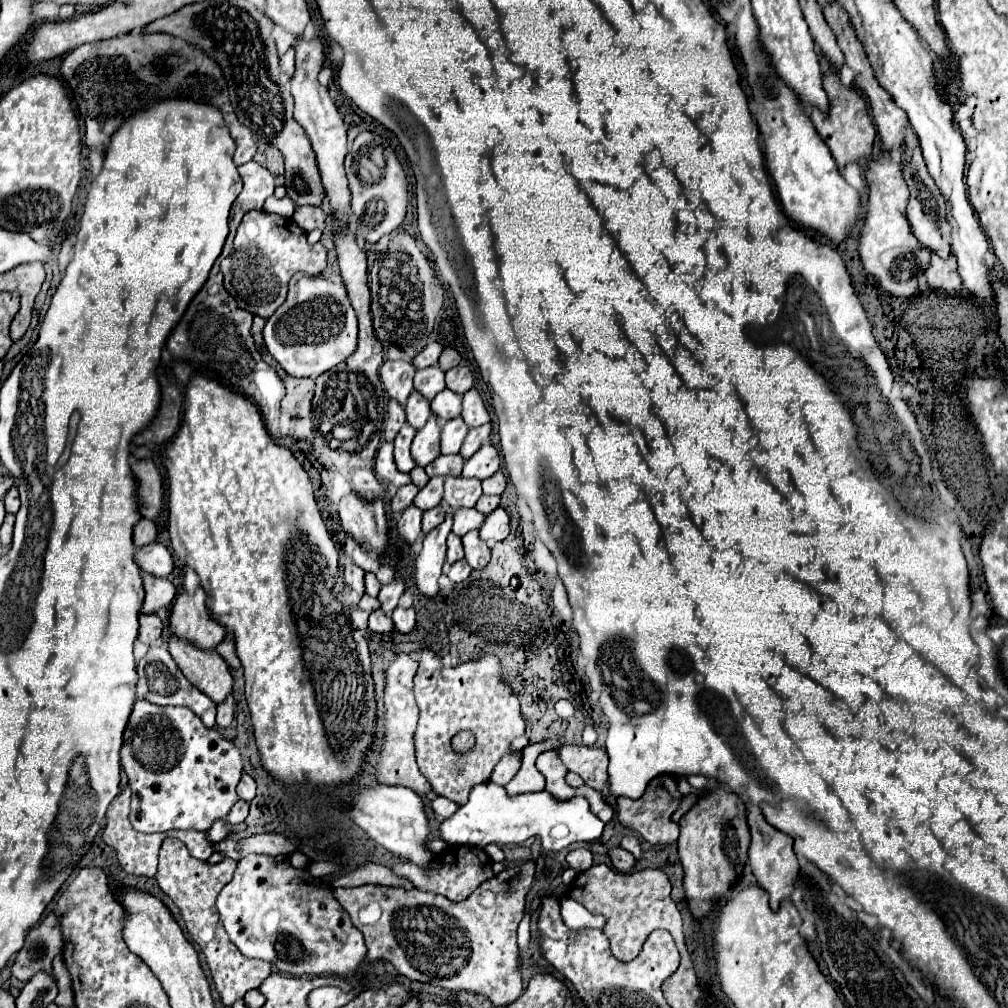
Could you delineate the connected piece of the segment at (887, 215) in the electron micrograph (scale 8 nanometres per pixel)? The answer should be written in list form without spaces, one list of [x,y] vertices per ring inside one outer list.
[[[884,152],[884,158],[870,162],[866,170],[866,180],[870,188],[868,196],[868,210],[866,210],[866,220],[862,228],[862,238],[860,238],[860,256],[864,262],[864,268],[868,274],[876,276],[880,280],[880,286],[890,292],[892,296],[902,296],[902,298],[912,298],[918,288],[916,286],[896,286],[896,282],[890,278],[890,264],[907,253],[918,252],[920,244],[916,236],[912,234],[910,222],[906,218],[906,204],[908,204],[908,188],[902,178],[902,168],[900,160],[896,156],[888,156]]]

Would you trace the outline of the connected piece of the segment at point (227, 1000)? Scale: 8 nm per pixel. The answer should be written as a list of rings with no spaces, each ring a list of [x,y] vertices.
[[[166,838],[160,848],[160,864],[158,864],[158,872],[156,872],[158,886],[180,908],[192,940],[204,952],[206,962],[212,970],[216,988],[226,1006],[240,1000],[248,990],[258,988],[264,982],[264,978],[272,972],[272,964],[262,962],[262,960],[250,960],[230,942],[228,934],[224,932],[220,914],[216,910],[216,898],[218,898],[222,886],[226,886],[232,880],[236,864],[238,862],[232,858],[224,858],[218,864],[208,864],[206,860],[198,860],[198,858],[190,856],[190,850],[182,844],[182,840]]]

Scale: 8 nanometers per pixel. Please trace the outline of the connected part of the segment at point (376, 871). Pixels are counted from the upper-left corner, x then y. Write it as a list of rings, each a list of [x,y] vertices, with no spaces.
[[[364,864],[362,868],[358,868],[346,876],[340,876],[332,882],[334,888],[338,888],[338,886],[360,886],[360,884],[382,884],[382,886],[410,888],[410,890],[416,888],[414,884],[410,884],[410,880],[392,872],[392,868],[380,866],[380,864]]]

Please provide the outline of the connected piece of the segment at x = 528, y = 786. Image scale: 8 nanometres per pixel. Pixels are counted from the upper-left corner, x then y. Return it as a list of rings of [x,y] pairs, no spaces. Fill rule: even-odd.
[[[556,736],[556,738],[550,738],[546,742],[540,742],[540,744],[528,744],[524,748],[524,754],[522,754],[522,766],[518,770],[518,774],[504,786],[508,796],[518,796],[518,794],[524,794],[524,792],[540,792],[544,790],[544,776],[535,767],[536,756],[548,748],[556,748],[560,746],[562,738]]]

